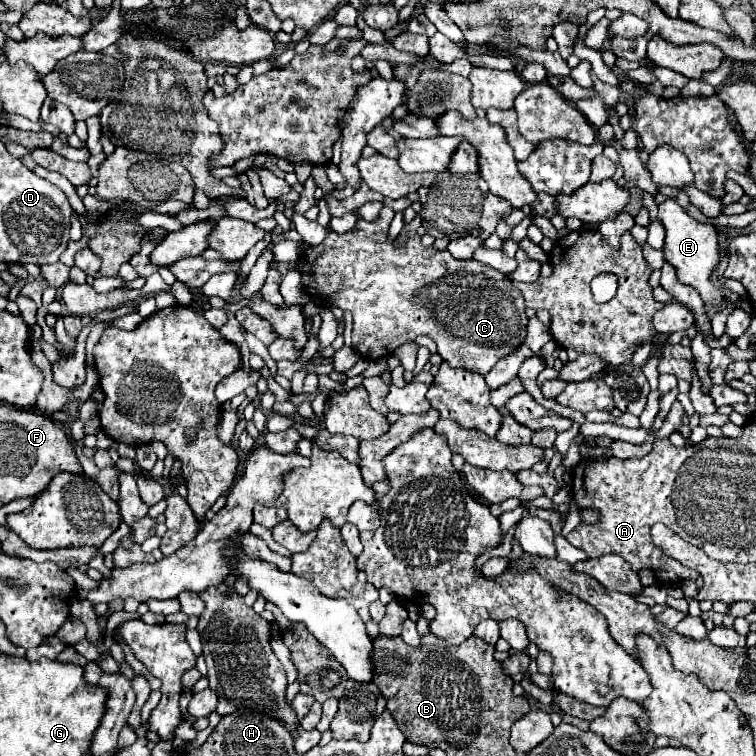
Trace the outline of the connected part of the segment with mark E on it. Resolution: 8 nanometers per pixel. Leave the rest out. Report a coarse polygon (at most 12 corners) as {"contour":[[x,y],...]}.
{"contour":[[675,199],[659,205],[663,253],[679,281],[705,303],[723,293],[709,281],[719,263],[713,225],[695,221]]}

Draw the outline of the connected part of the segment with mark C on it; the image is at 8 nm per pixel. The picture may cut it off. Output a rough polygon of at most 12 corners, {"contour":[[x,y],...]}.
{"contour":[[329,231],[303,285],[353,313],[367,361],[427,335],[487,375],[527,337],[523,295],[475,259]]}

